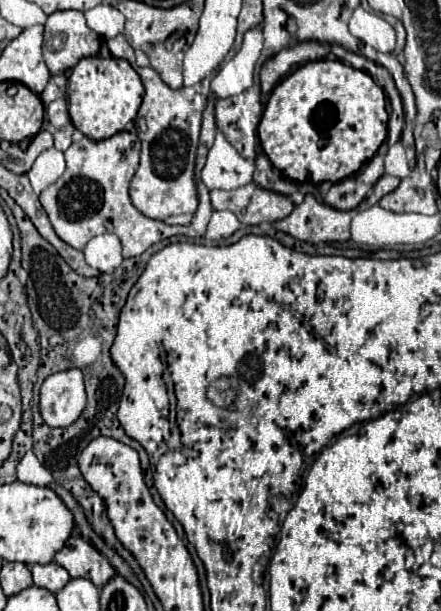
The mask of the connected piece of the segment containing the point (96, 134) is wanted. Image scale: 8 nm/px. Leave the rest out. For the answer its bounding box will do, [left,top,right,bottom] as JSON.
[69,57,143,139]

